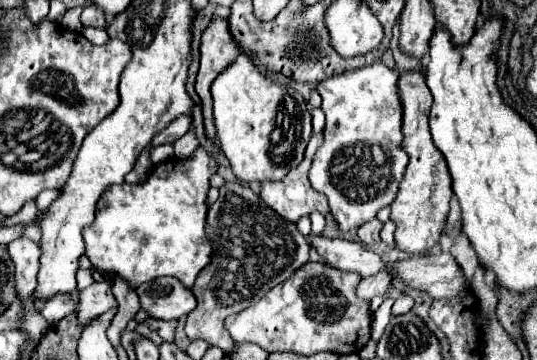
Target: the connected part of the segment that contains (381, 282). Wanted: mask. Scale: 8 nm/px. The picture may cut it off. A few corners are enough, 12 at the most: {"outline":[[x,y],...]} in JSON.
{"outline":[[374,274],[358,284],[358,296],[370,302],[376,294],[384,296],[390,274]]}

